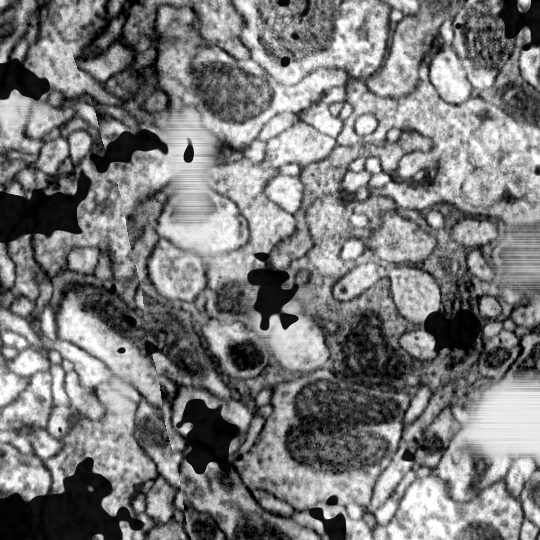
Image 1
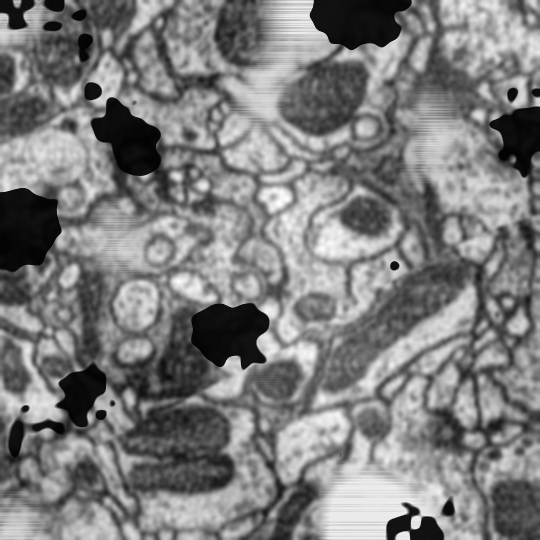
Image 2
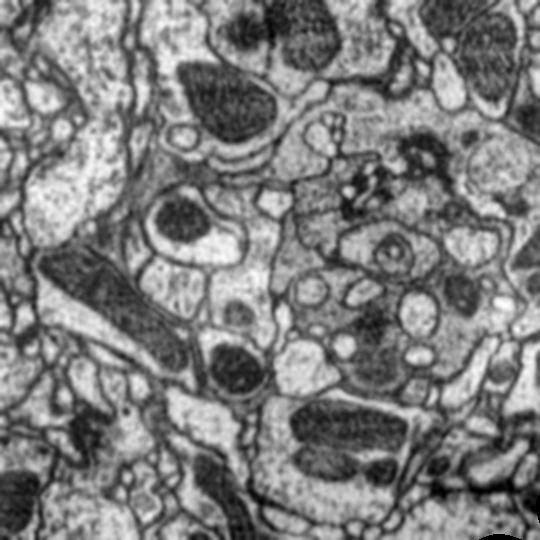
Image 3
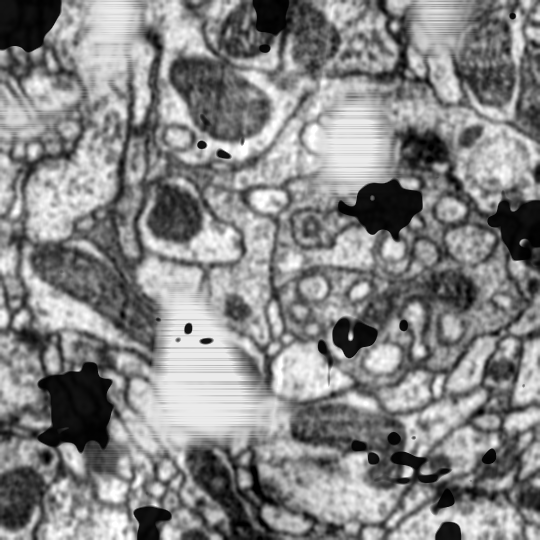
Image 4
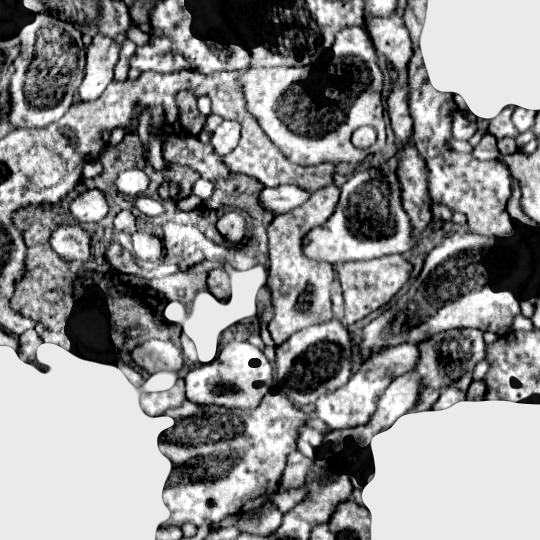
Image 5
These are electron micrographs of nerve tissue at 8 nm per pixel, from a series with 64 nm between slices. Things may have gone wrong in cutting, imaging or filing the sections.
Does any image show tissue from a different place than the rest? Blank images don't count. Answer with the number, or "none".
none

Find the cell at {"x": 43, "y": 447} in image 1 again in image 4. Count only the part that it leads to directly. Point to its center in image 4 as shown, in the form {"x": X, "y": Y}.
{"x": 75, "y": 457}

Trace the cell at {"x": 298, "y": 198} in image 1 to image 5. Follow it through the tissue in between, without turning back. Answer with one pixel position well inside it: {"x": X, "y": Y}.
{"x": 281, "y": 200}

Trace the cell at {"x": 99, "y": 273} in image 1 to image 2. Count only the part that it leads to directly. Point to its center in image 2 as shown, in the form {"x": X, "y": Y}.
{"x": 451, "y": 236}

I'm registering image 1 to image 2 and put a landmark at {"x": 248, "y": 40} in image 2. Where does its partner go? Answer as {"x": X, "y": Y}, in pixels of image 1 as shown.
{"x": 303, "y": 31}

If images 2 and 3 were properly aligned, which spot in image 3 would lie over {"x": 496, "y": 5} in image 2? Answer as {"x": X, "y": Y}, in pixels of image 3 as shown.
{"x": 59, "y": 13}

